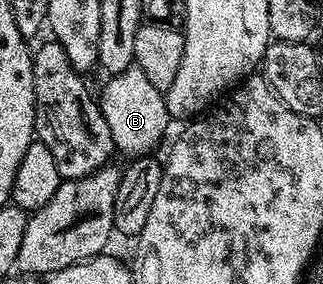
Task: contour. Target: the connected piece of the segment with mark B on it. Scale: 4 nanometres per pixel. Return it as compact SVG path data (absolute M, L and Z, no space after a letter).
M131 66L123 73L108 76L104 80L105 88L99 95L99 106L107 121L107 129L111 129L114 148L128 157L141 157L149 151L165 135L171 126L169 110L165 104L165 96L143 73L143 69Z

